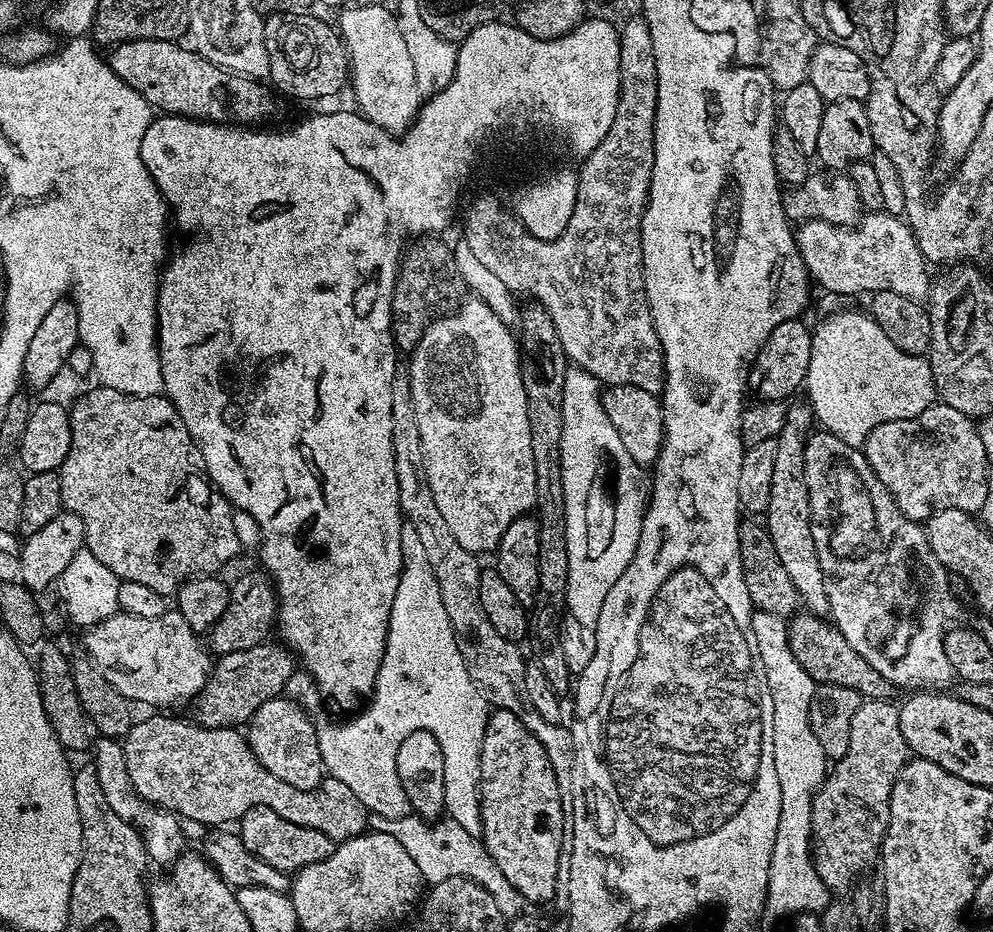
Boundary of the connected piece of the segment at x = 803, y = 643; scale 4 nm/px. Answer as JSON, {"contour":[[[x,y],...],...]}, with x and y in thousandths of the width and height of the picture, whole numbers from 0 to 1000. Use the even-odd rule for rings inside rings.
{"contour":[[[813,655],[803,656],[794,665],[794,688],[808,719],[812,719],[812,723],[816,723],[816,727],[823,734],[852,736],[867,749],[875,751],[893,751],[899,746],[897,742],[900,742],[900,735],[888,727],[888,723],[884,723],[884,719],[880,719],[880,715],[876,715],[876,710],[872,710],[872,706],[868,706],[868,702],[864,702],[856,689],[852,689],[852,685],[848,685],[837,664],[822,661]]]}

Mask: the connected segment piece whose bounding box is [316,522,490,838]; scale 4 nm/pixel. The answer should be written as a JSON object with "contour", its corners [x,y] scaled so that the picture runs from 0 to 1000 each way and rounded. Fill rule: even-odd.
{"contour":[[[410,560],[405,564],[405,601],[407,611],[391,664],[391,688],[387,691],[387,706],[379,724],[379,737],[370,752],[371,761],[369,755],[366,763],[359,766],[364,768],[355,767],[351,777],[323,780],[318,788],[320,805],[324,809],[327,829],[340,835],[340,839],[348,839],[348,843],[356,848],[361,861],[365,861],[368,869],[391,879],[403,879],[403,871],[395,871],[395,867],[403,867],[405,848],[405,839],[399,841],[401,800],[405,792],[409,792],[409,788],[421,783],[435,785],[445,800],[447,826],[453,838],[454,854],[449,867],[450,874],[464,884],[471,895],[483,899],[487,896],[483,877],[483,806],[487,784],[491,778],[493,752],[479,737],[478,730],[471,722],[465,702],[461,697],[453,659],[449,659],[449,650],[445,650],[445,633],[441,633],[441,620],[437,620],[437,612],[429,599],[425,577],[421,577],[421,569],[417,569],[417,564]]]}

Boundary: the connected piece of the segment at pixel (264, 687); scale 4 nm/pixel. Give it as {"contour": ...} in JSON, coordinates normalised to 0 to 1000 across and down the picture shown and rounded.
{"contour":[[[267,689],[252,694],[251,697],[234,698],[217,709],[210,720],[208,732],[197,746],[198,776],[205,781],[231,781],[245,778],[253,771],[260,758],[264,758],[265,753],[279,750],[285,744],[283,740],[297,715],[296,706],[289,696],[272,692]]]}

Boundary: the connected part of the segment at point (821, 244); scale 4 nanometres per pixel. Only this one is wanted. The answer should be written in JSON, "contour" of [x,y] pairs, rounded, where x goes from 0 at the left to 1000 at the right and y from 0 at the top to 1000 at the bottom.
{"contour":[[[878,225],[873,231],[861,242],[837,240],[831,236],[811,236],[801,246],[802,263],[806,275],[810,278],[810,285],[814,289],[815,297],[821,304],[823,300],[832,312],[843,313],[846,318],[862,318],[865,313],[877,315],[888,311],[900,311],[900,315],[912,315],[912,320],[930,323],[936,311],[935,291],[937,288],[926,270],[921,249],[907,233],[897,232],[892,226]]]}

